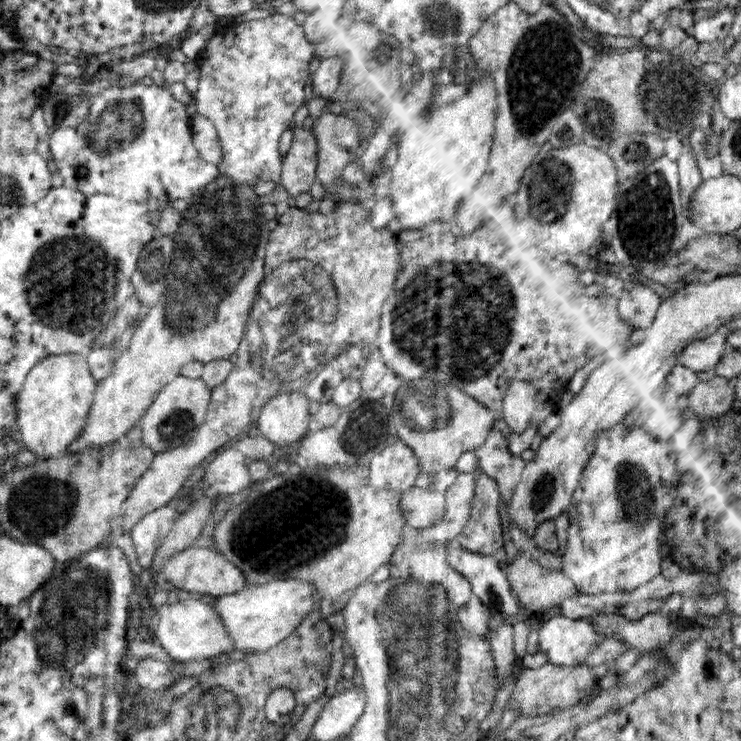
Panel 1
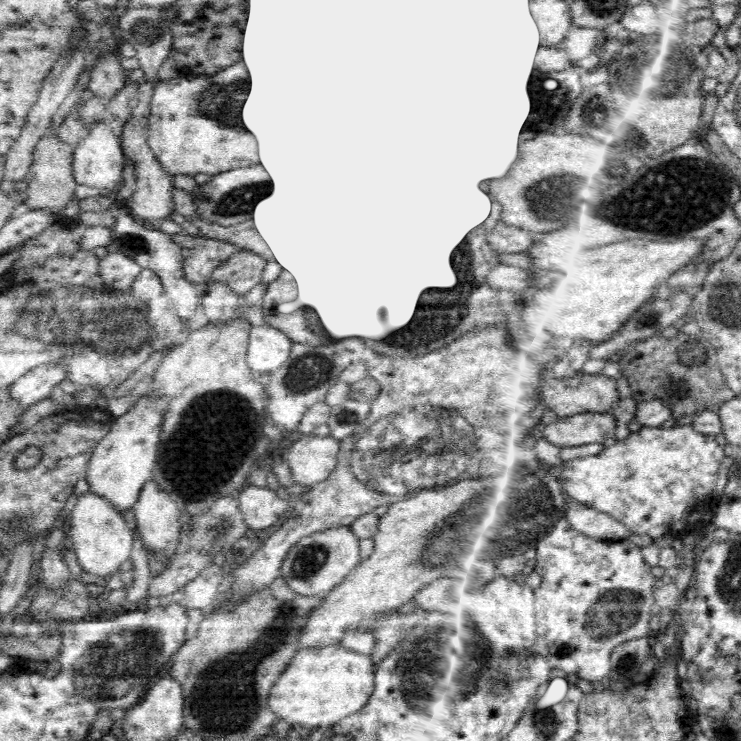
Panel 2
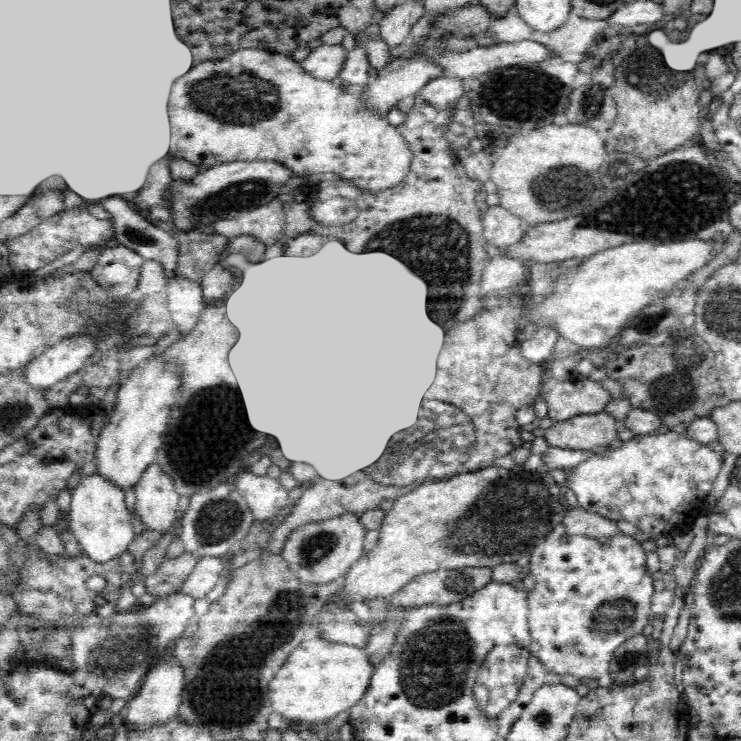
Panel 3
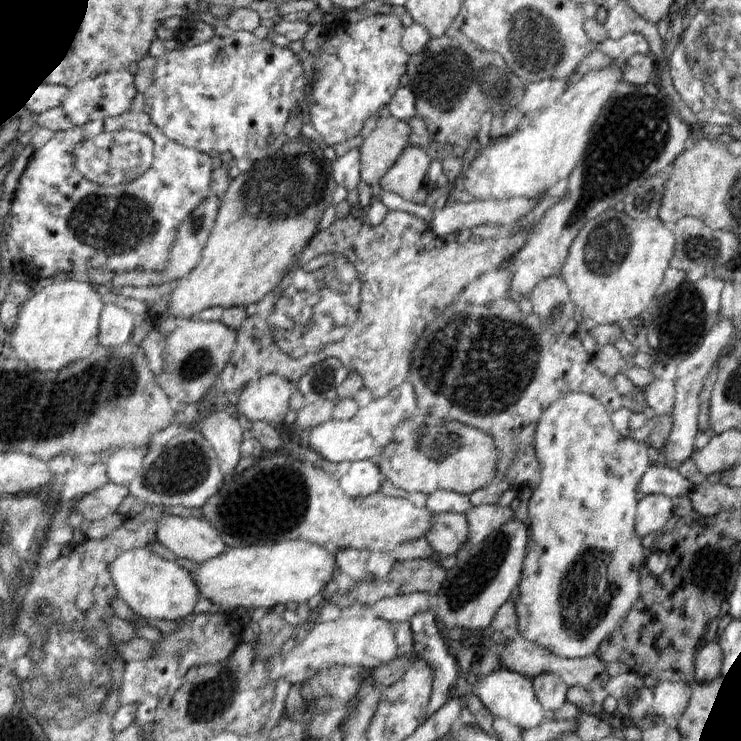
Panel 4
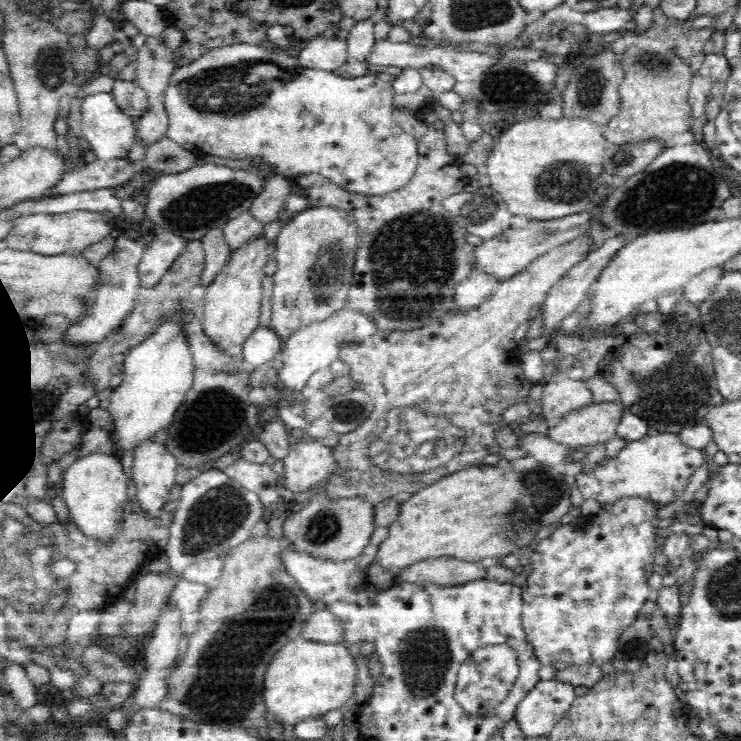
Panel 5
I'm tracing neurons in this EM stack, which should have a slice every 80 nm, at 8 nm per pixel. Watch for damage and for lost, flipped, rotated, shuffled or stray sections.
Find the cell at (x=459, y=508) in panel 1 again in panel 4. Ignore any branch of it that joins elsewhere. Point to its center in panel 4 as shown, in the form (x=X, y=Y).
(x=448, y=535)

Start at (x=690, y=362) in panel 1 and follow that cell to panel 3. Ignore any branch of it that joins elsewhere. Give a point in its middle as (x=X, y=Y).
(x=396, y=26)

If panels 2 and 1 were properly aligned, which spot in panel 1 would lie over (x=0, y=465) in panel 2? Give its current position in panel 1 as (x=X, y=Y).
(x=274, y=734)

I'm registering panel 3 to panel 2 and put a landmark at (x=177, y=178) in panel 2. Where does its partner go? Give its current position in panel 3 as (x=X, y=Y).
(x=179, y=172)

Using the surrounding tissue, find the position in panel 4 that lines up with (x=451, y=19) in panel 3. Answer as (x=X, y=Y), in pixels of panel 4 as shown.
(x=728, y=406)

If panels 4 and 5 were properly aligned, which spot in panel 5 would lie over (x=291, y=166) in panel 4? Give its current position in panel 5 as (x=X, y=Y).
(x=539, y=510)

